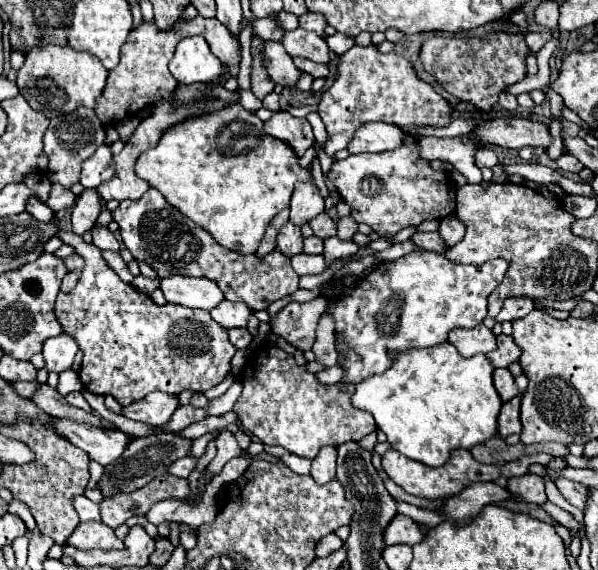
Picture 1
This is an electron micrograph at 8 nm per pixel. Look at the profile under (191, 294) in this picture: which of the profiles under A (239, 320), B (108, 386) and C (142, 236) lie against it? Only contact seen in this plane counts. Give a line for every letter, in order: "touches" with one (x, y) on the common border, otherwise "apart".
A: touches (217, 305)
B: touches (187, 306)
C: touches (199, 276)

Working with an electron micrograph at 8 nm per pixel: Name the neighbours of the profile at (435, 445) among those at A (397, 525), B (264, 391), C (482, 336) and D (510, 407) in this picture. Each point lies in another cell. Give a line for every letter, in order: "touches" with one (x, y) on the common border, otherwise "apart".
A: apart
B: touches (362, 409)
C: touches (462, 355)
D: touches (497, 419)

